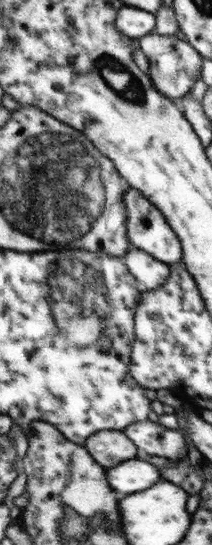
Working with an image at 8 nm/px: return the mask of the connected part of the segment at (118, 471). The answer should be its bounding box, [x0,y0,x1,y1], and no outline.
[108,458,159,496]

